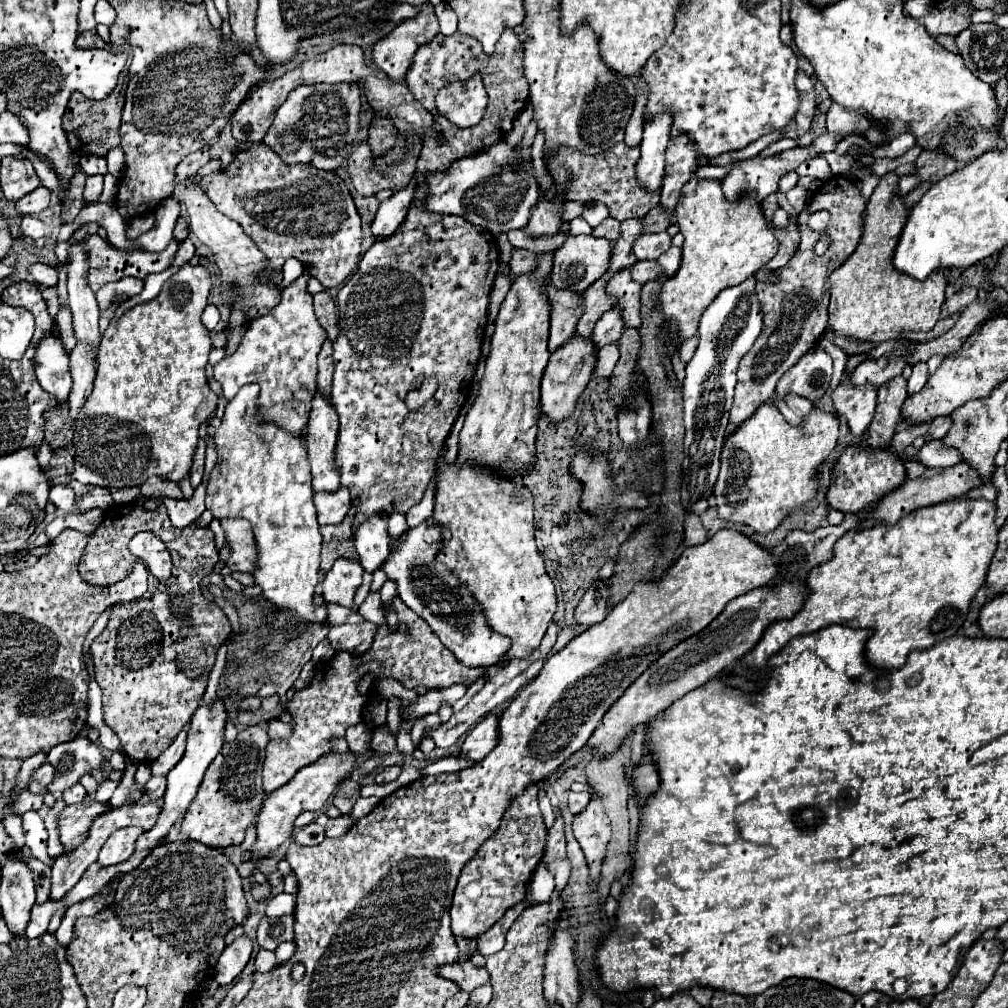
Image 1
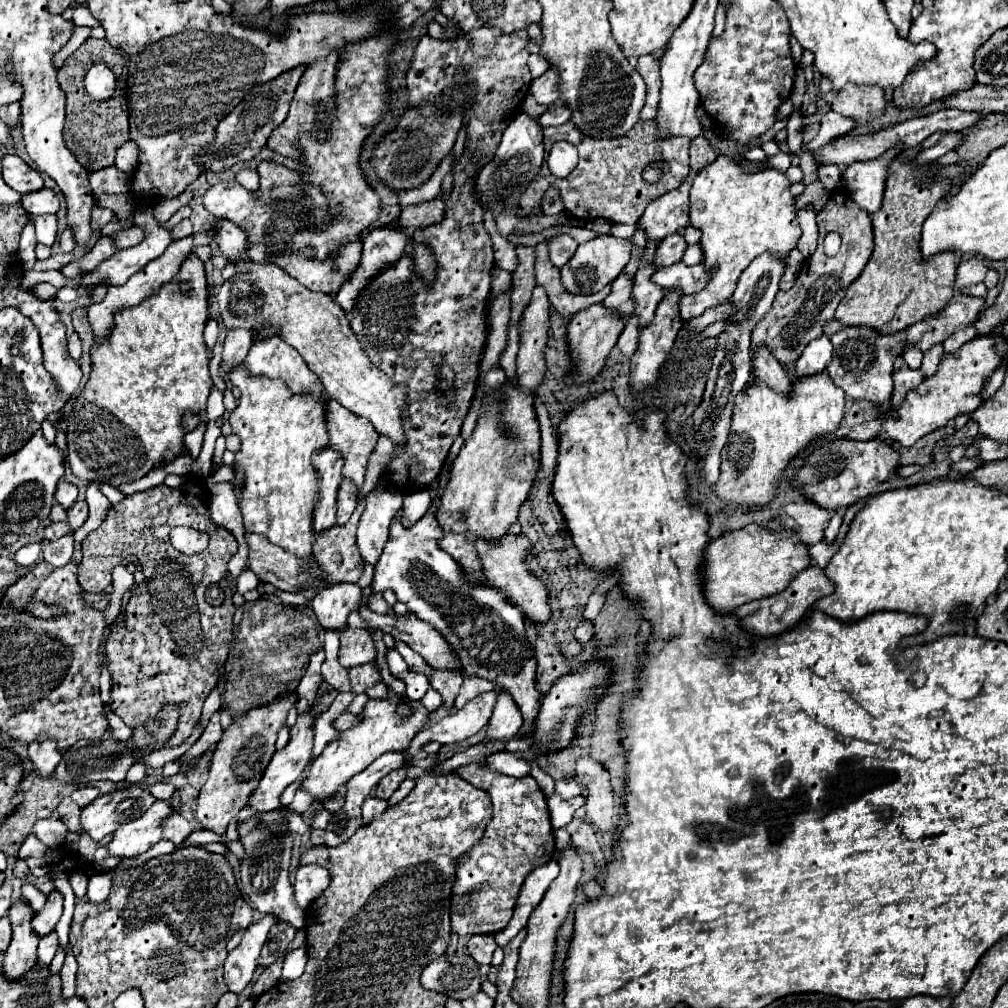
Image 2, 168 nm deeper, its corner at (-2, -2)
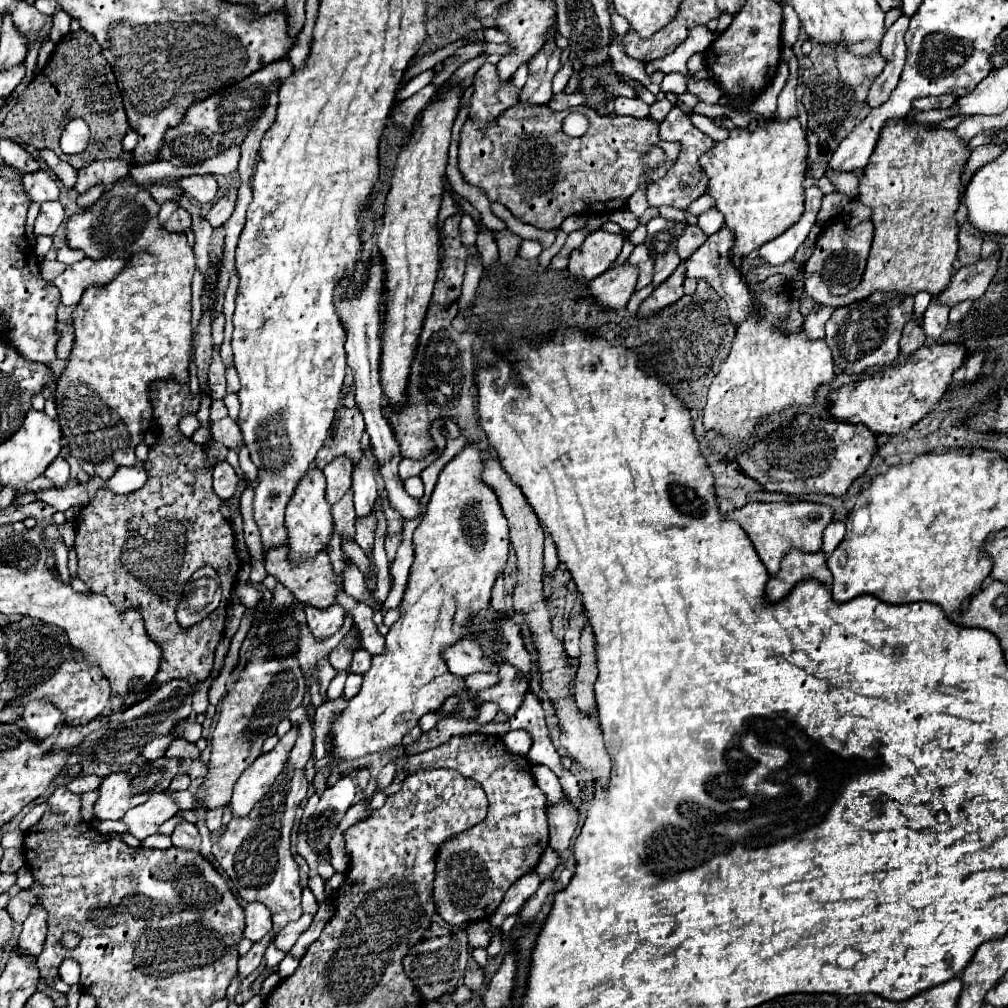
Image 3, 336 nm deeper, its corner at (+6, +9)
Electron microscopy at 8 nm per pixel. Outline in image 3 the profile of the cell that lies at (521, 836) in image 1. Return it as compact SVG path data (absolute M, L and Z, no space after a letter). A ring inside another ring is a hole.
M472 734L472 736L458 736L452 738L450 742L418 752L408 758L404 772L416 772L422 766L428 768L452 768L458 770L460 774L476 780L486 796L488 796L488 814L486 818L476 824L474 828L468 828L456 836L452 836L448 842L442 844L436 860L436 880L434 880L434 902L438 908L438 914L452 926L476 922L476 920L486 920L490 918L496 908L500 906L504 892L526 872L530 872L542 852L548 846L548 820L546 820L546 800L544 792L536 788L536 782L530 772L530 762L524 756L514 756L504 748L502 738L496 736L486 736L486 734Z

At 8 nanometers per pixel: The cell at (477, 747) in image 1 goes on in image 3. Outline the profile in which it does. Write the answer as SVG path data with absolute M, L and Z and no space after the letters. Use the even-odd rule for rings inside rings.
M508 664L500 666L498 676L500 676L500 682L496 686L480 690L474 696L478 700L488 700L488 702L498 704L498 708L506 716L512 716L520 708L520 700L524 698L524 692L528 690L528 684L524 684L524 680L520 680L520 676L516 676L516 670Z

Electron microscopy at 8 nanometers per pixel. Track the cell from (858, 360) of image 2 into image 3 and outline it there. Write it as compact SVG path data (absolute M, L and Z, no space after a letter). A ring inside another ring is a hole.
M872 294L860 302L844 308L836 308L826 322L824 342L832 350L832 360L840 372L864 372L874 366L892 366L898 358L900 332L912 316L914 298L906 298L904 304L890 294Z

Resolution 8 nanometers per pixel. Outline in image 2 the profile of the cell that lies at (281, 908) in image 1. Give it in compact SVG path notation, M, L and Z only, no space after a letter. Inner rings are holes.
M264 915L260 921L252 923L244 931L242 943L228 955L224 963L224 981L232 993L242 993L248 987L248 983L251 983L256 969L256 959L274 923L276 923L276 917L272 915Z

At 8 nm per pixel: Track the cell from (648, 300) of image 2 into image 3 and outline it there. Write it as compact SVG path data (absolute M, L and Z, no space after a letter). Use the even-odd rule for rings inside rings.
M656 216L648 222L646 228L648 228L648 238L644 246L654 258L652 284L660 286L680 264L680 258L676 256L676 236L680 236L680 232L684 230L684 224Z

